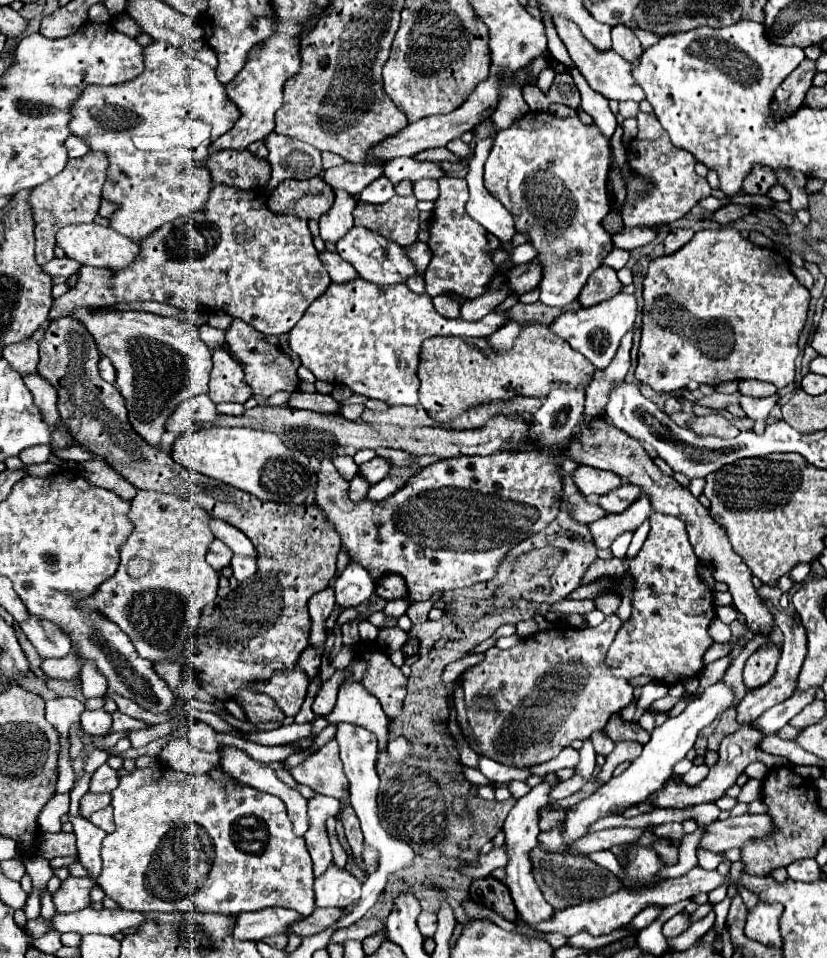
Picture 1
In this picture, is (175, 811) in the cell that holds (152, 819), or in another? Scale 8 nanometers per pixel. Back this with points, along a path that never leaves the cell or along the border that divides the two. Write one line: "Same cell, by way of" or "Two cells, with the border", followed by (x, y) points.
Same cell, by way of (159, 810)

